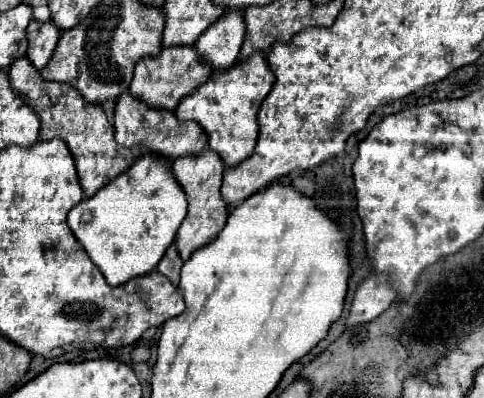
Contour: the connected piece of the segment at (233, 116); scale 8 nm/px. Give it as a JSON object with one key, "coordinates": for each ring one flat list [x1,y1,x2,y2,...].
{"coordinates":[[253,54,249,62,235,62,235,66,227,70,213,70,211,78,199,90,183,96,175,114,181,122,199,122,209,136,209,146,223,158,225,166,235,166,255,150,259,134,257,112,263,98,269,94,273,80,275,74,269,68,265,54]]}

